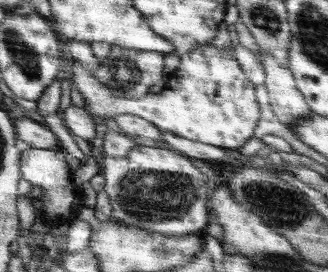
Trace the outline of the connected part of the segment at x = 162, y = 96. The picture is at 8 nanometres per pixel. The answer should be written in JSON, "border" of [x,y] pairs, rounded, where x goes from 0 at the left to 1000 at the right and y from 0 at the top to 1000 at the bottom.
{"border":[[[634,162],[549,202],[549,243],[506,272],[500,331],[488,342],[457,338],[427,360],[390,360],[378,342],[335,331],[238,224],[210,221],[220,301],[256,357],[259,404],[308,482],[320,471],[317,438],[402,419],[470,452],[491,485],[524,485],[598,522],[686,548],[726,548],[774,500],[774,474],[796,430],[774,309],[747,283],[732,235],[720,228],[713,184],[671,188]]]}

